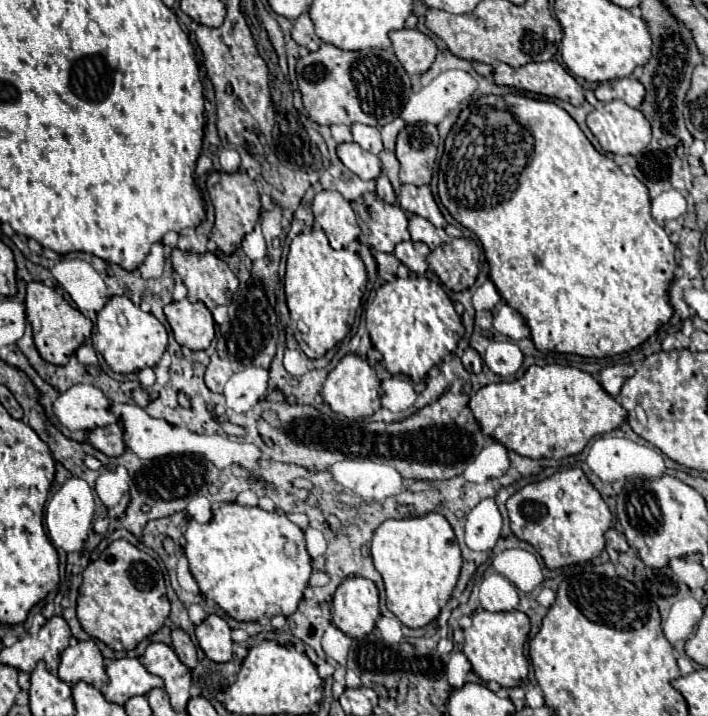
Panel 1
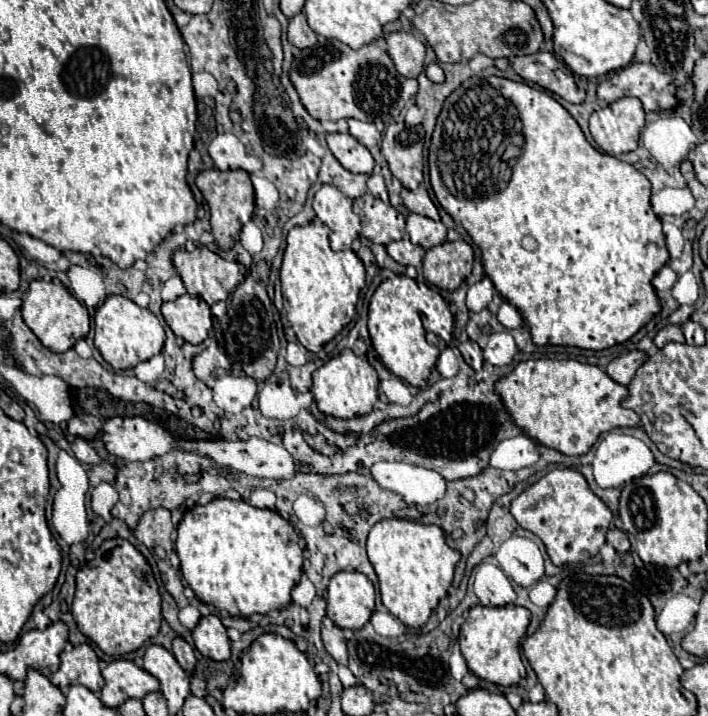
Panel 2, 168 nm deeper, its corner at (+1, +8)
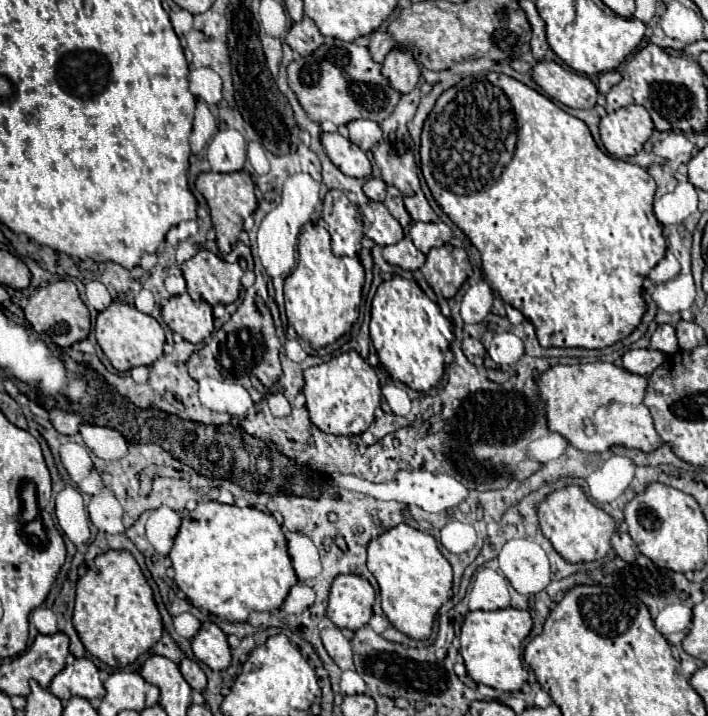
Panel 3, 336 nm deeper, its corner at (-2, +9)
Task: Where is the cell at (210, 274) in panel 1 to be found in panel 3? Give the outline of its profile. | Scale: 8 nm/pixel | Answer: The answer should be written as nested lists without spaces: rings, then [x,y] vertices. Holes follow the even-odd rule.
[[[200,248],[196,256],[182,264],[182,274],[188,284],[188,294],[210,306],[232,304],[238,300],[242,268],[238,262],[224,262],[216,254]]]

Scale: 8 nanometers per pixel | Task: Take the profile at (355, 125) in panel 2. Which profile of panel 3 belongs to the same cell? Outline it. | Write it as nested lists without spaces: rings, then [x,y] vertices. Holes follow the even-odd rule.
[[[354,120],[348,124],[348,132],[350,132],[350,140],[364,152],[368,152],[374,144],[382,140],[382,130],[372,120]]]

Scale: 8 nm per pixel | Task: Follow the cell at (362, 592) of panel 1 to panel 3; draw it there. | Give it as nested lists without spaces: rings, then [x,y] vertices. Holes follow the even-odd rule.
[[[340,574],[330,588],[326,616],[338,626],[352,632],[368,624],[376,592],[370,582],[356,574]]]

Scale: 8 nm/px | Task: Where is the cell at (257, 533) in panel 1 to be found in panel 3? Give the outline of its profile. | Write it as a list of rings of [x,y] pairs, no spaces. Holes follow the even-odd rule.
[[[212,500],[196,504],[196,508],[182,518],[180,530],[168,556],[174,568],[174,582],[186,594],[186,598],[196,608],[202,608],[208,614],[220,616],[228,622],[246,622],[250,612],[272,612],[280,608],[290,588],[296,584],[296,574],[290,566],[280,524],[272,514],[264,514],[256,508],[226,506]]]

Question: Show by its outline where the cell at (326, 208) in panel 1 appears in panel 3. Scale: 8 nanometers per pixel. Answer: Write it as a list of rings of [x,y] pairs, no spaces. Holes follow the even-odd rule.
[[[330,190],[324,198],[322,218],[328,224],[331,248],[336,256],[356,256],[362,248],[362,214],[340,190]]]

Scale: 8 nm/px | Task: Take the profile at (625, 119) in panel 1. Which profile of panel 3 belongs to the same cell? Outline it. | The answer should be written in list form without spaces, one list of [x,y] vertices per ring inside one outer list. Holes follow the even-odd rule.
[[[632,104],[624,106],[608,116],[602,118],[600,122],[600,136],[604,148],[616,156],[616,158],[626,158],[638,154],[646,140],[652,136],[654,124],[644,106]]]

